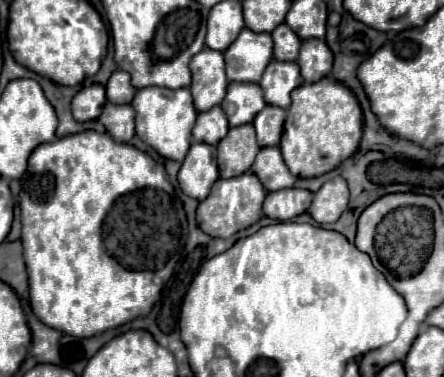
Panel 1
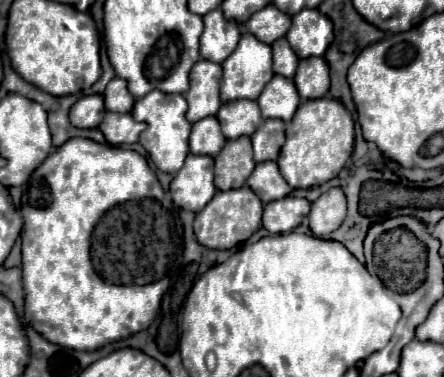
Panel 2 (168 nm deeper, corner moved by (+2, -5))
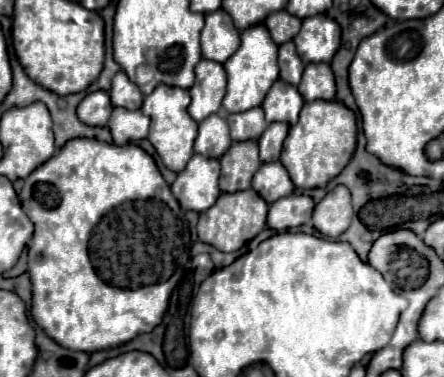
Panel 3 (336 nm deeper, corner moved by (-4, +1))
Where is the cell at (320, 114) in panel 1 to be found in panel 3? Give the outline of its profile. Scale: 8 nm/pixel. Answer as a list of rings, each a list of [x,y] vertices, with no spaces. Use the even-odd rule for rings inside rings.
[[[340,100],[330,102],[306,102],[300,120],[290,128],[284,142],[280,162],[288,170],[296,188],[324,188],[332,178],[336,178],[356,148],[356,114]]]

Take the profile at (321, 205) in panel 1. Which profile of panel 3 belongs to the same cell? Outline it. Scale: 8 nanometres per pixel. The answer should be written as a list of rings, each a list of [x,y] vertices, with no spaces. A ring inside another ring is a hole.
[[[336,186],[330,190],[314,208],[312,222],[318,232],[330,238],[338,238],[352,220],[350,192],[346,186]]]

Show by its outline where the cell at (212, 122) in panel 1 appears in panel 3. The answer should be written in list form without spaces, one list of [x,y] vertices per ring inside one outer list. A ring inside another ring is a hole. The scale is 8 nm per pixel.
[[[212,114],[198,124],[198,136],[194,142],[194,152],[210,158],[220,158],[230,148],[228,122],[220,114]]]

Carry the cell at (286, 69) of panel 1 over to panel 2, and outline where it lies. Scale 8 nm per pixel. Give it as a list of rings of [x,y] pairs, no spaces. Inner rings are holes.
[[[274,76],[256,102],[260,106],[262,118],[280,118],[288,122],[300,104],[300,96],[290,80],[284,80],[284,76]]]

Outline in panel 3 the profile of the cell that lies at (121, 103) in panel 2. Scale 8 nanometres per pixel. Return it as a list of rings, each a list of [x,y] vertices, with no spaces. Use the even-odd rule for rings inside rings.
[[[120,70],[114,78],[112,78],[112,88],[110,88],[110,100],[114,106],[122,106],[128,110],[138,110],[142,106],[144,94],[140,92],[140,88],[136,84],[132,84],[128,80],[128,76]]]

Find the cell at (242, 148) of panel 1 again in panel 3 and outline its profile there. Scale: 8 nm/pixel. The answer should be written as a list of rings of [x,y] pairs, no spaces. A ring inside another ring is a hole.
[[[254,140],[234,142],[230,150],[220,158],[222,174],[220,174],[220,190],[222,192],[238,192],[250,188],[254,172],[260,168],[258,144]]]

